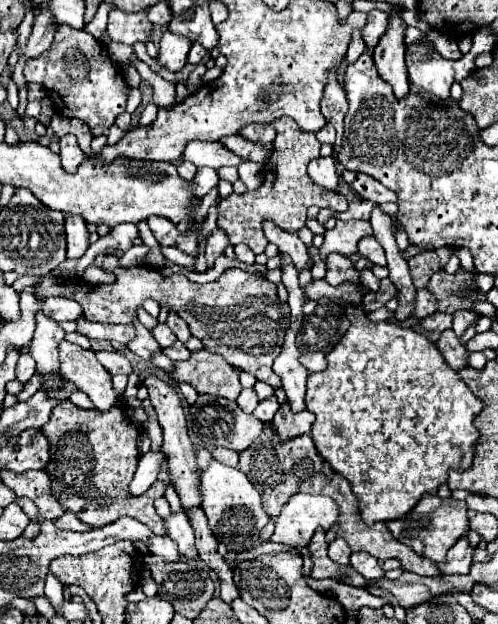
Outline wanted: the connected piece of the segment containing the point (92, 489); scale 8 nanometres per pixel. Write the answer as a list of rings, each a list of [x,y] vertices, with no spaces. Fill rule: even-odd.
[[[62,400],[54,410],[50,420],[42,426],[42,434],[48,438],[50,464],[46,472],[52,478],[52,496],[64,506],[64,510],[76,514],[82,522],[100,528],[116,518],[130,516],[144,522],[154,534],[166,534],[166,522],[154,510],[154,500],[164,496],[168,482],[156,480],[146,494],[132,498],[128,486],[132,474],[138,466],[138,436],[142,428],[130,418],[128,406],[124,402],[112,406],[112,410],[84,410]]]

